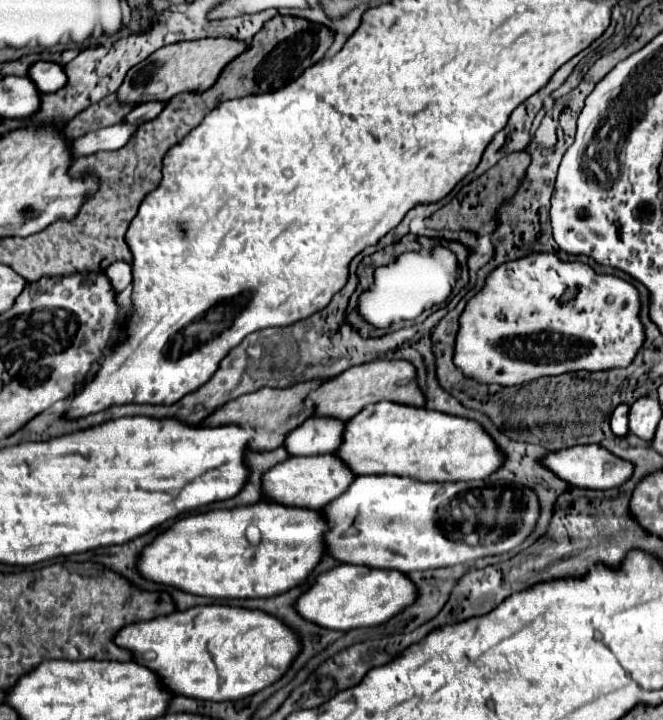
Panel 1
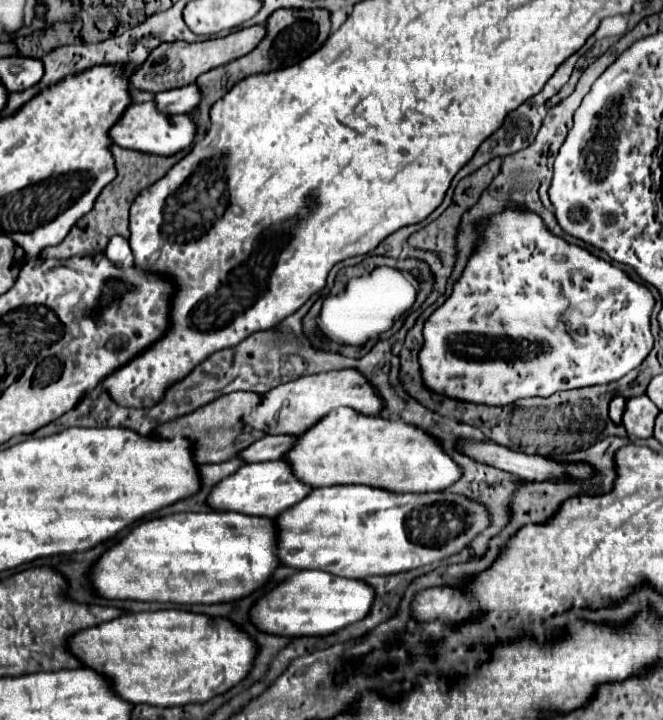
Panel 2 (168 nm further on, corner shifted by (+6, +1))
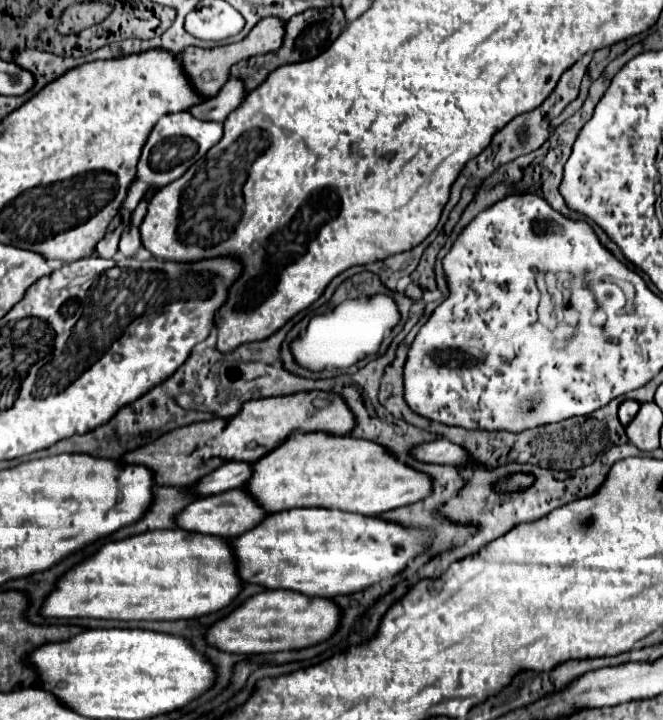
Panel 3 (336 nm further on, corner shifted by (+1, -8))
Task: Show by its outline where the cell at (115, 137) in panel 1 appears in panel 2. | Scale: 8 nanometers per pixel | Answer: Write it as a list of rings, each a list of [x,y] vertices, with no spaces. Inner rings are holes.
[[[154,101],[132,105],[126,109],[126,113],[120,117],[118,123],[114,123],[114,129],[110,129],[110,139],[126,149],[136,149],[144,153],[156,153],[156,155],[172,155],[180,149],[186,149],[194,139],[194,123],[186,115],[164,115],[158,113],[154,107]]]

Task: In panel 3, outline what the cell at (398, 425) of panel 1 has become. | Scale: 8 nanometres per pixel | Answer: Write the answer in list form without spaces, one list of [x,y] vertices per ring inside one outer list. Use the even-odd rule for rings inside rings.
[[[325,432],[291,434],[283,446],[277,446],[253,464],[255,474],[251,474],[245,490],[269,514],[289,508],[329,508],[379,516],[431,494],[431,478],[427,474],[405,466],[383,446],[361,438],[331,436]]]

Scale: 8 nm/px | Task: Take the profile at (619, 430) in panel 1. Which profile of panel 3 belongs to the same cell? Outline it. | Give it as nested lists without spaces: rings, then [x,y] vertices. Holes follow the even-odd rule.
[[[625,400],[621,406],[619,406],[619,420],[621,420],[621,424],[623,426],[627,426],[631,420],[633,420],[633,416],[639,412],[639,402],[635,402],[635,400]]]

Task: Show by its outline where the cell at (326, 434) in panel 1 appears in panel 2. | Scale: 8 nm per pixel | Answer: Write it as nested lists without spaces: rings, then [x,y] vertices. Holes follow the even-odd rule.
[[[266,435],[254,445],[250,445],[248,449],[244,449],[240,457],[246,459],[246,463],[284,459],[296,441],[298,441],[298,435]]]

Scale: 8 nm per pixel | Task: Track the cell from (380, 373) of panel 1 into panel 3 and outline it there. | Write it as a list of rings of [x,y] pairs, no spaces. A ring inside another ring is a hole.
[[[299,392],[291,396],[277,396],[277,398],[259,398],[245,402],[243,408],[227,420],[227,426],[213,442],[213,456],[225,460],[241,460],[241,462],[255,462],[263,454],[277,448],[291,432],[309,430],[311,432],[327,432],[333,436],[349,434],[355,426],[355,418],[347,404],[327,392]]]

